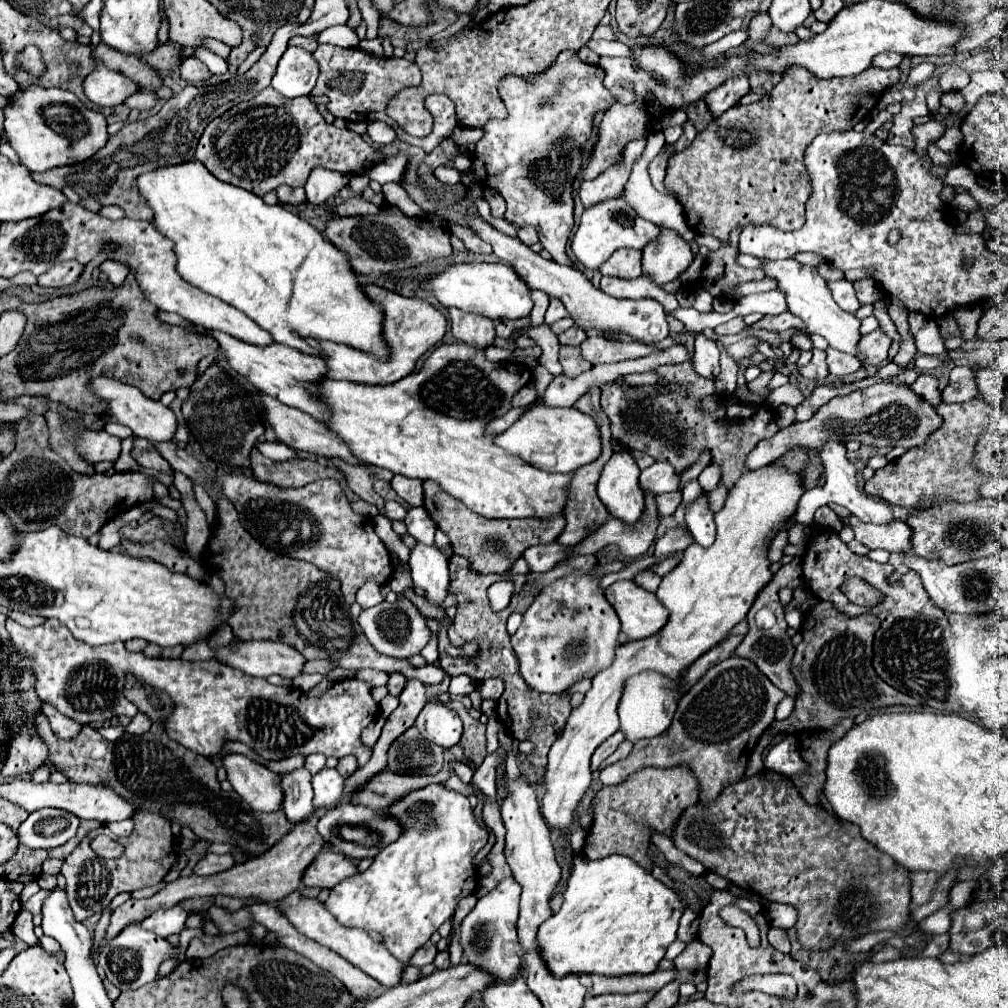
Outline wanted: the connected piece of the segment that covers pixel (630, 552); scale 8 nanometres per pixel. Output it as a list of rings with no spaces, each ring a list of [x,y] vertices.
[[[645,494],[645,512],[633,524],[625,524],[623,520],[609,518],[605,526],[601,526],[595,534],[591,534],[583,544],[575,546],[575,554],[597,554],[607,544],[619,544],[621,552],[627,558],[639,558],[647,552],[647,548],[655,540],[655,532],[659,526],[659,514],[655,504],[655,494]]]

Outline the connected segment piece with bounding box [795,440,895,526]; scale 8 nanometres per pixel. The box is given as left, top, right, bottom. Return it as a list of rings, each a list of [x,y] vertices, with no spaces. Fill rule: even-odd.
[[[827,440],[823,444],[823,448],[819,450],[821,454],[821,462],[823,462],[823,470],[825,470],[825,486],[823,488],[811,488],[803,494],[801,502],[799,502],[799,510],[795,514],[795,520],[799,524],[811,524],[813,522],[813,512],[823,506],[823,504],[829,504],[829,502],[837,502],[841,506],[845,506],[851,514],[855,514],[859,520],[863,522],[869,522],[869,524],[889,524],[895,520],[895,514],[891,510],[891,506],[887,502],[881,502],[881,500],[875,500],[871,498],[869,494],[861,492],[857,488],[857,478],[855,478],[855,466],[847,460],[847,450],[845,450],[845,444],[839,442],[839,440]]]

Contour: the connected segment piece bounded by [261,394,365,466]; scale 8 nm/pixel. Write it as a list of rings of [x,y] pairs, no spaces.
[[[261,394],[261,398],[263,398],[265,410],[267,410],[267,424],[275,430],[277,438],[279,438],[281,442],[285,442],[287,446],[291,446],[291,448],[295,448],[295,450],[303,450],[303,452],[315,454],[315,456],[319,456],[319,458],[327,458],[327,460],[339,458],[339,460],[343,460],[343,462],[347,462],[347,464],[351,464],[351,466],[365,464],[365,462],[361,462],[361,460],[349,450],[349,446],[347,446],[339,436],[335,436],[333,430],[329,430],[325,424],[319,424],[313,416],[309,416],[309,414],[297,410],[297,408],[291,408],[291,406],[287,406],[287,404],[281,404],[279,400],[275,400],[275,398],[267,396],[267,394]]]

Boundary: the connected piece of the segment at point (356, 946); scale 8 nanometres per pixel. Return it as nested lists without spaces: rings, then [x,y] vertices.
[[[293,892],[293,896],[279,900],[279,908],[283,908],[283,912],[287,912],[287,916],[291,916],[291,924],[295,924],[295,928],[299,928],[299,932],[303,932],[307,938],[319,942],[321,946],[327,946],[333,952],[339,952],[339,956],[343,956],[345,960],[351,960],[351,964],[355,964],[359,970],[363,970],[369,976],[373,976],[375,980],[379,980],[383,986],[393,988],[393,986],[397,986],[401,982],[403,970],[405,970],[403,962],[399,962],[383,944],[375,942],[365,930],[341,926],[325,910],[325,906],[321,902],[317,902],[315,898],[313,900],[301,898],[299,892]]]

